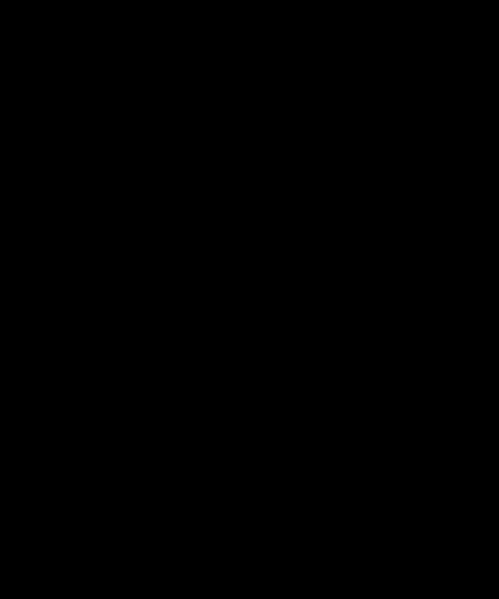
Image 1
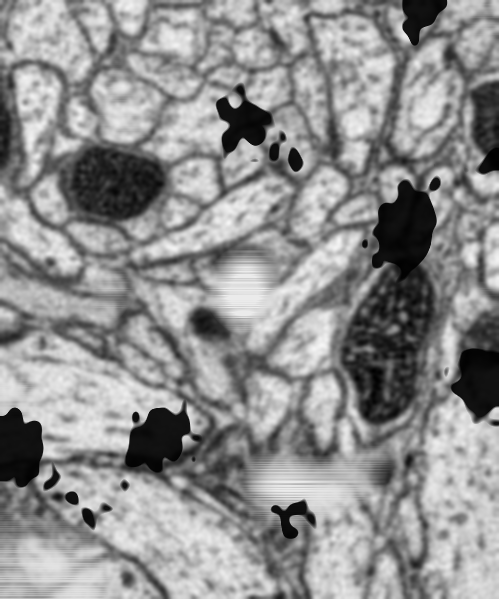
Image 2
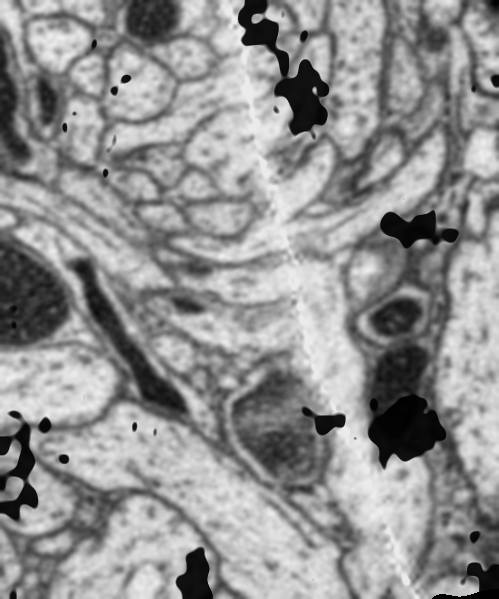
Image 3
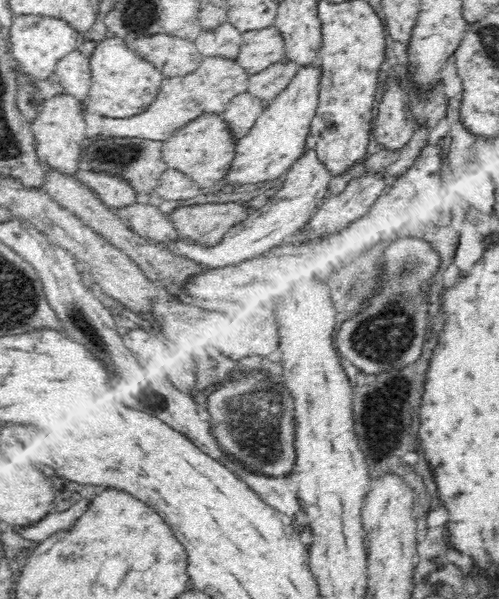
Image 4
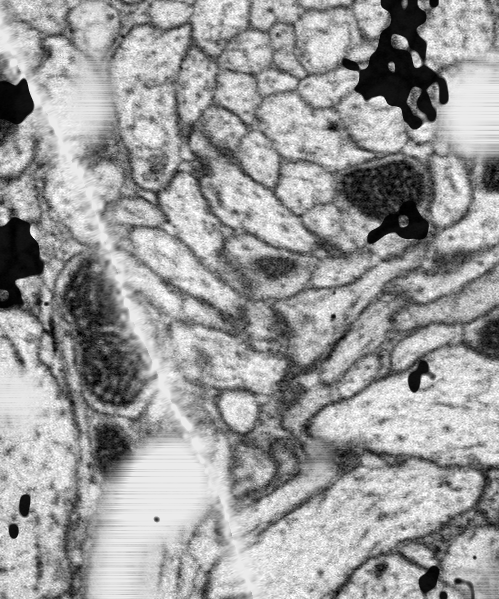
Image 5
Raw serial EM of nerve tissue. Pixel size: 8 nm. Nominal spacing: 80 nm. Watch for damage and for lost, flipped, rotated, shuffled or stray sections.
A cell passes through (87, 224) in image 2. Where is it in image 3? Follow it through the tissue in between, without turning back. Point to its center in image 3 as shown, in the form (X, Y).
(136, 186)

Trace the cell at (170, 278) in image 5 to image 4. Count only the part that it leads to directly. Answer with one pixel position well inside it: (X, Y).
(362, 191)

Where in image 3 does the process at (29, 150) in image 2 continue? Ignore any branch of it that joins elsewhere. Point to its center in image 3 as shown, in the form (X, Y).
(55, 42)

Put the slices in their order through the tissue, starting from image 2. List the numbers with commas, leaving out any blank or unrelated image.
2, 5, 4, 3

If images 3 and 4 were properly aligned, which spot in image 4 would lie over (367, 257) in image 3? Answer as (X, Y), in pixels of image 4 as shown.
(356, 273)

